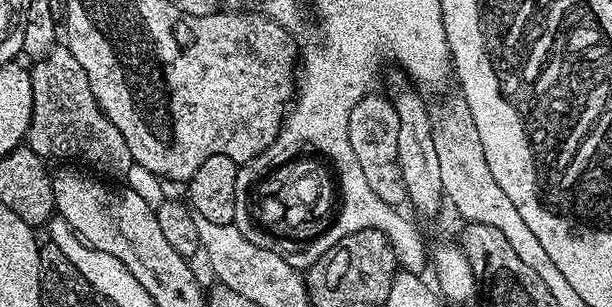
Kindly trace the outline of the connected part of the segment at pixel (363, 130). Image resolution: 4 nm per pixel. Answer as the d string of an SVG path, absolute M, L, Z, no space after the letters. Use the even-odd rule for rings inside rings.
M370 93L349 111L348 141L354 148L355 157L363 168L363 175L370 184L371 191L379 196L383 202L394 207L406 204L406 185L403 183L402 171L399 169L399 117L392 100Z

